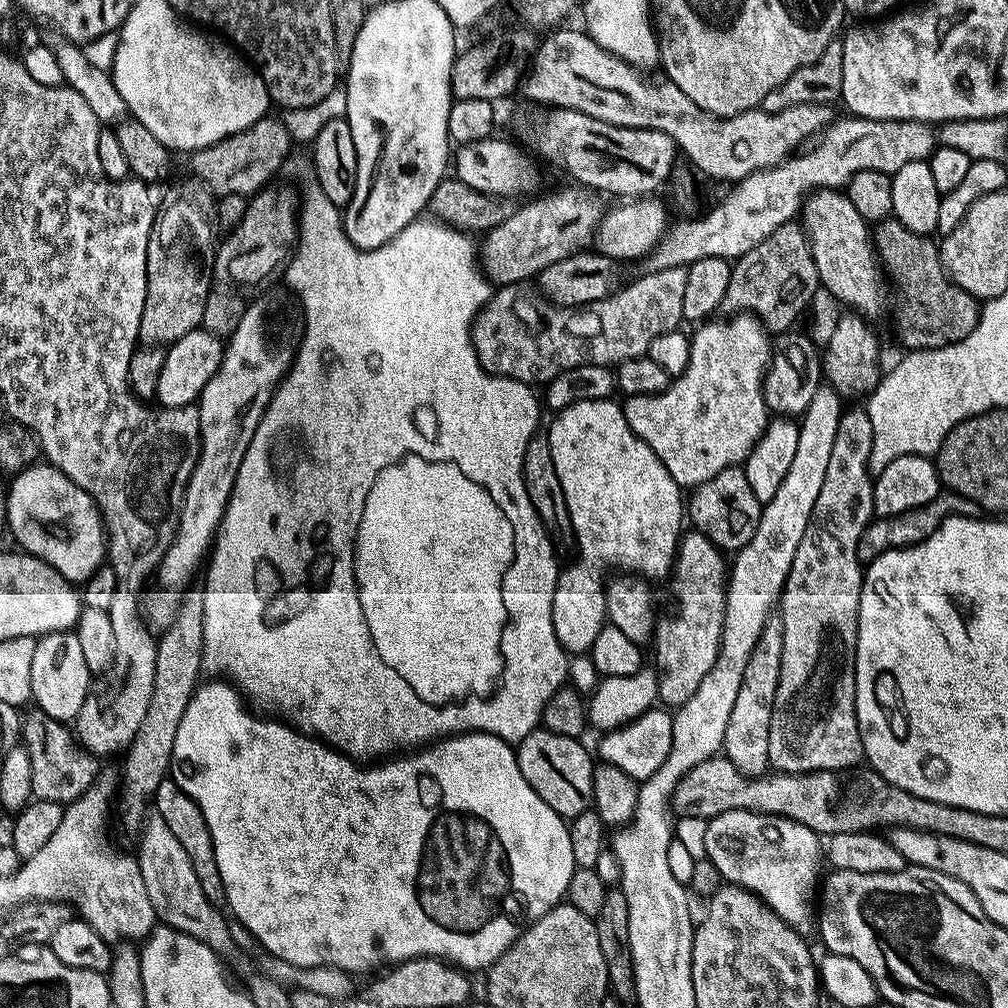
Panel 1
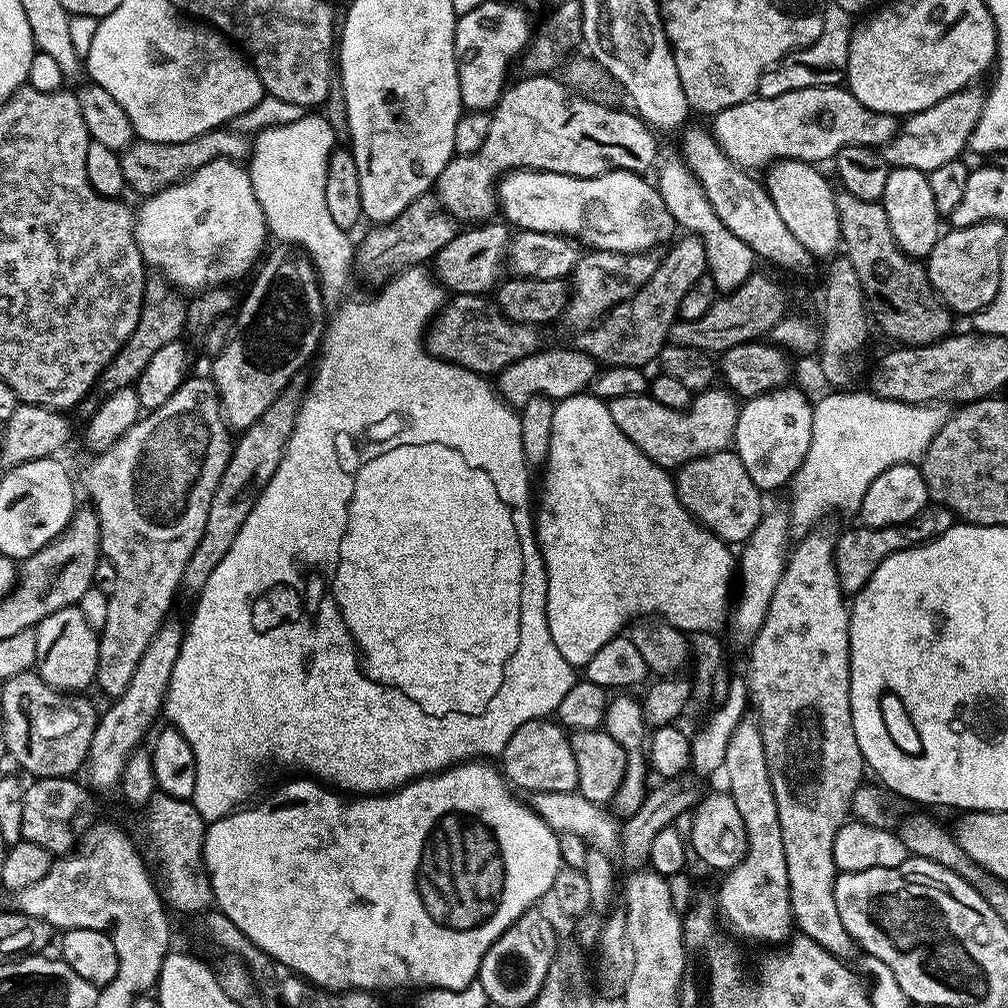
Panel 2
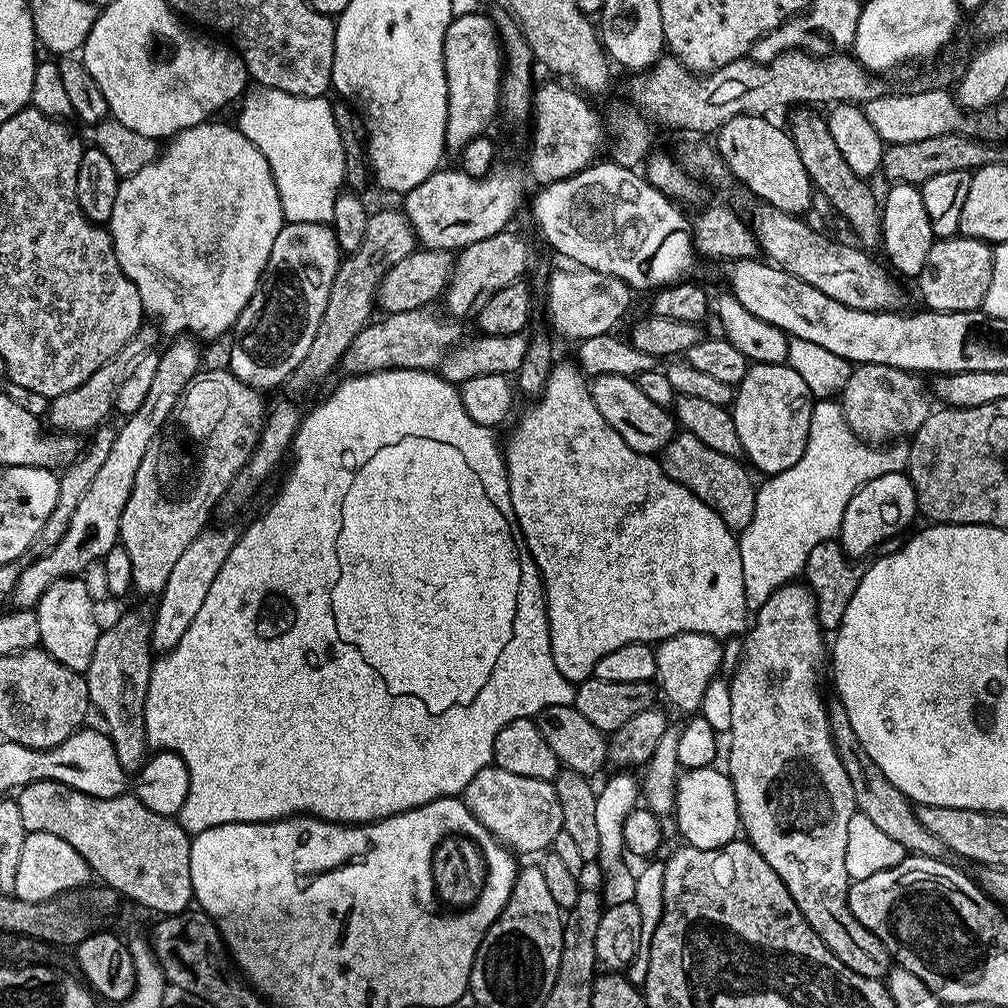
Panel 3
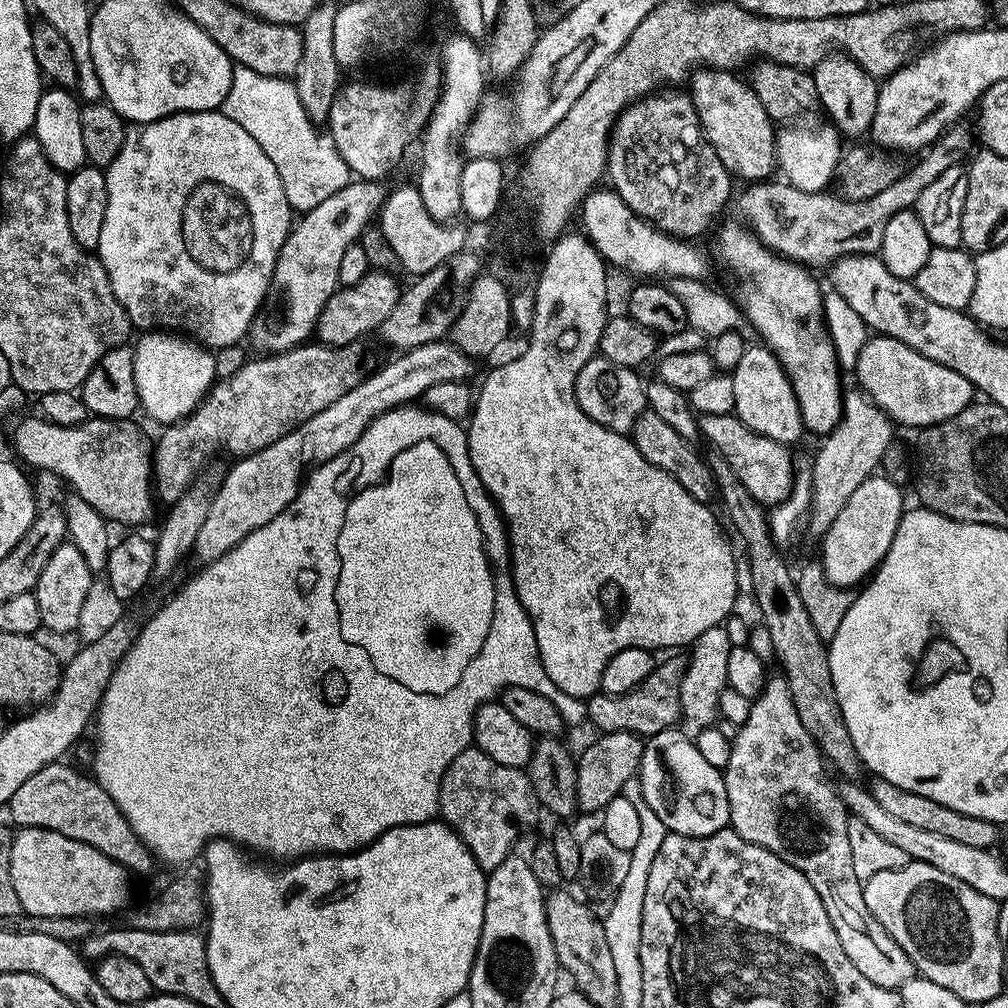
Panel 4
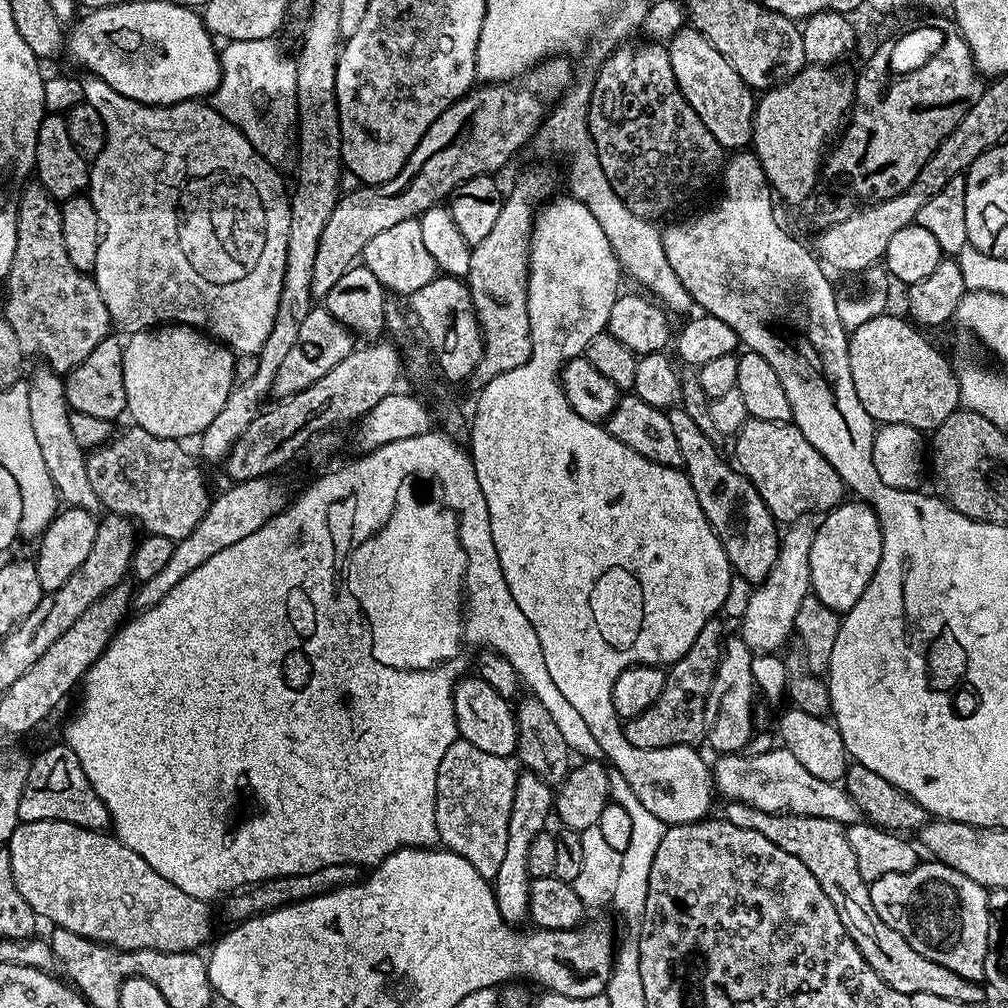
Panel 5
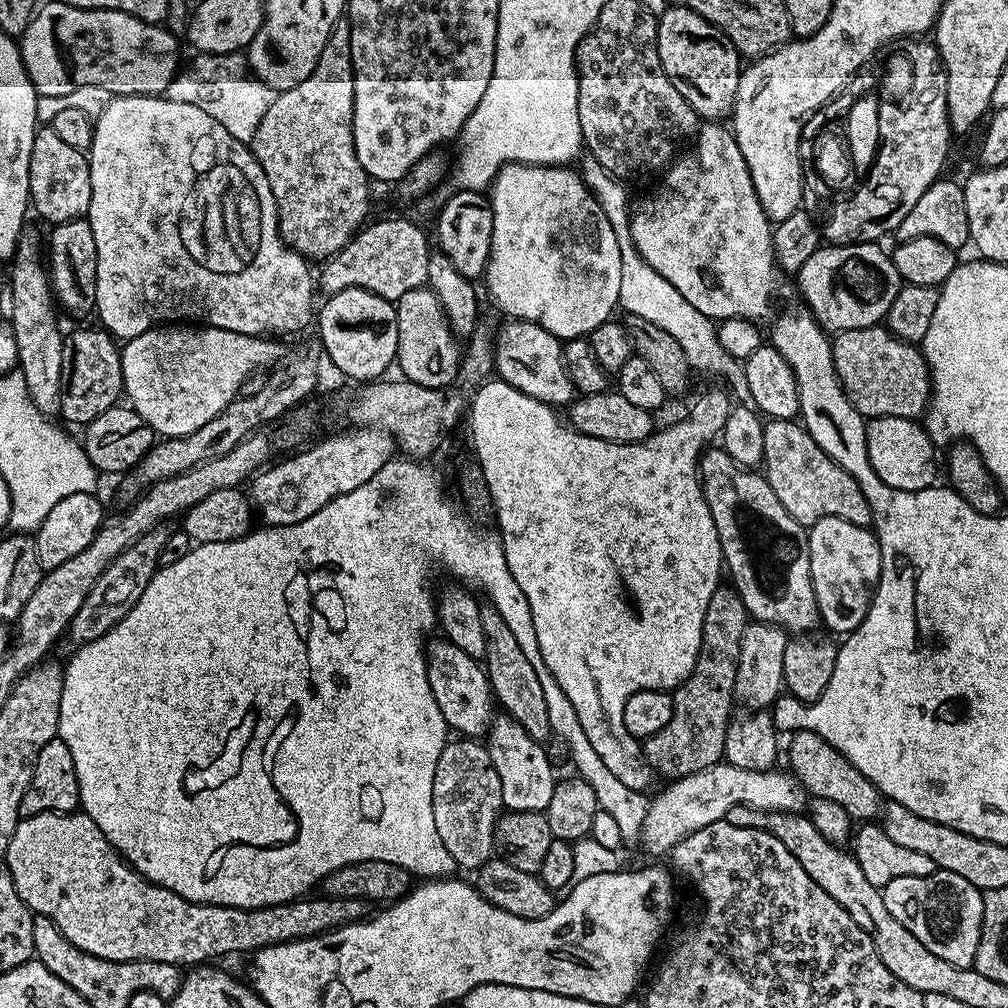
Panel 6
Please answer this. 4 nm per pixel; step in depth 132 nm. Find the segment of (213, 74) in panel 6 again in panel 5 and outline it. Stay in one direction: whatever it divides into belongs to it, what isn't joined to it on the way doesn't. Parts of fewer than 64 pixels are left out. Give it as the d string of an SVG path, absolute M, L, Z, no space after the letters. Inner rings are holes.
M275 39L230 40L219 49L220 81L211 93L210 104L222 118L226 118L254 146L259 156L269 164L279 165L279 160L288 152L288 135L293 135L296 118L296 62L290 55L284 56Z

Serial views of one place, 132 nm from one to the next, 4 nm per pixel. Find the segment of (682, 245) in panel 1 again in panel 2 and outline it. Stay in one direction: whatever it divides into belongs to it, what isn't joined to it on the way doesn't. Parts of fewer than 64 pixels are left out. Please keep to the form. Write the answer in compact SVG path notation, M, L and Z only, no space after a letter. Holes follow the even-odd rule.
M969 86L942 98L926 110L912 113L897 127L896 137L883 149L884 159L892 168L909 168L927 173L938 170L938 166L946 166L946 162L961 159L968 148L974 126L978 126L985 95L985 89L980 89L980 86ZM585 251L570 277L570 295L568 304L564 307L563 323L568 323L575 330L590 328L611 308L638 294L638 290L642 290L642 286L646 286L654 274L658 263L656 255L655 251L638 254Z

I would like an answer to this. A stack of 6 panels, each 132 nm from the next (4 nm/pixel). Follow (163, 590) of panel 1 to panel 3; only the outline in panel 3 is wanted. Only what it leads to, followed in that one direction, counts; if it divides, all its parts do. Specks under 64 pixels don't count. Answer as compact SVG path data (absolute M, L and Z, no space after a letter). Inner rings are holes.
M285 223L274 238L274 250L270 250L262 278L230 333L230 370L239 380L257 390L279 389L306 358L341 259L336 235L328 224Z

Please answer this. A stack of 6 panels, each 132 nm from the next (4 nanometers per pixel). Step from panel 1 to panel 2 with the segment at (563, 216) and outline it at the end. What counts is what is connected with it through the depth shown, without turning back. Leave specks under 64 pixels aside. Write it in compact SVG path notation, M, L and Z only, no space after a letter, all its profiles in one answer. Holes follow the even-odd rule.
M481 222L475 226L465 227L463 230L457 231L456 236L450 238L450 242L446 242L446 246L442 246L442 250L438 250L438 254L434 258L434 265L436 264L434 276L441 288L457 296L465 296L466 294L478 296L491 293L501 283L506 272L510 228L507 223L496 223Z

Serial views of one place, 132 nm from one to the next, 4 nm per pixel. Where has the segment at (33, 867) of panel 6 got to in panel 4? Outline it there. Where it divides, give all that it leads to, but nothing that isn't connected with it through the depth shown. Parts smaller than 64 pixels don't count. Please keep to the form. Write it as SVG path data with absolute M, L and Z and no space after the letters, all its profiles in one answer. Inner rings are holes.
M20 828L13 835L10 870L6 878L14 882L21 909L29 916L97 918L120 911L123 913L132 896L128 876L129 869L114 862L114 858L106 858L102 850L94 850L94 846L86 846L86 842L66 838L66 834L45 828Z

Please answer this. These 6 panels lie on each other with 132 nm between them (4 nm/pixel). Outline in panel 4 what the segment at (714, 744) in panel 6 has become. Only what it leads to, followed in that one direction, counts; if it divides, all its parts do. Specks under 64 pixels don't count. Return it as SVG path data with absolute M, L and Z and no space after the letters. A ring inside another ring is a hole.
M672 654L669 660L661 659L656 669L650 673L634 690L626 694L608 696L605 692L597 692L595 696L588 697L589 725L600 728L601 733L606 732L633 732L635 736L649 738L672 728L676 723L681 723L680 687L684 671L688 669L688 661L680 654Z

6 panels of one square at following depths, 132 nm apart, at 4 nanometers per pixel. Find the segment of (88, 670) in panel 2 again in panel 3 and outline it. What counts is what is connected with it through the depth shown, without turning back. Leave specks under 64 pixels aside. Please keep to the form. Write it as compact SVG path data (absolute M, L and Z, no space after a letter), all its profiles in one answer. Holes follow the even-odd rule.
M64 576L56 580L42 594L34 609L40 631L39 647L49 652L62 666L75 672L85 672L94 658L94 646L100 637L100 629L94 622L93 600L86 582L80 576Z

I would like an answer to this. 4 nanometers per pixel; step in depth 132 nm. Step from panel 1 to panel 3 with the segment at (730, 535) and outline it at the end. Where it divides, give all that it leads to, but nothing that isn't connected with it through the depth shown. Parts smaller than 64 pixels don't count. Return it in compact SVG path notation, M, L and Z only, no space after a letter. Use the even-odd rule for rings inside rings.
M680 430L663 452L659 453L658 459L662 470L671 480L686 486L686 490L690 490L699 500L706 502L706 506L717 512L728 528L742 530L750 526L754 518L758 484L757 481L752 481L753 473L743 463L740 465L741 461L737 457L718 454L718 450L710 450L706 442L698 442L694 434Z

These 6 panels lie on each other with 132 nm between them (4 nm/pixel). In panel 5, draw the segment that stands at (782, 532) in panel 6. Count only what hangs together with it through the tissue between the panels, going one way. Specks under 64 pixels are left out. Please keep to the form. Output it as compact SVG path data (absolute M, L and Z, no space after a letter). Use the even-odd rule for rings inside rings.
M683 406L667 409L667 414L670 418L670 426L674 429L674 435L678 441L678 451L682 454L682 470L687 474L690 486L694 486L694 494L698 494L698 506L702 506L710 526L716 531L716 537L720 539L726 550L726 558L732 564L733 573L739 579L741 576L742 579L749 580L749 585L760 584L770 574L780 553L782 536L779 531L776 533L778 521L770 514L766 502L762 502L758 490L754 490L754 486L744 477L744 473L733 467L729 461L728 465L720 457L721 449L712 444L710 438L706 438L706 434L702 434L702 430L698 430L698 426L694 426L690 414L686 414Z

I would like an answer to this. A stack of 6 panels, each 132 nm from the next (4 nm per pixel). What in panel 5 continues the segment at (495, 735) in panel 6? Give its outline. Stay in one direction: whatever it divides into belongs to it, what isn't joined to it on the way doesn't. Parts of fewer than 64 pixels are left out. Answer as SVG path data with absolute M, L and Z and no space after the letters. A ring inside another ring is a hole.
M527 770L521 771L516 777L514 786L514 806L510 808L510 830L506 838L506 854L502 857L502 866L498 866L498 874L491 881L492 892L498 902L498 910L505 922L513 926L520 926L523 920L529 919L528 903L532 880L528 874L528 855L530 842L540 832L549 827L548 816L554 812L554 788L546 783L538 774Z

